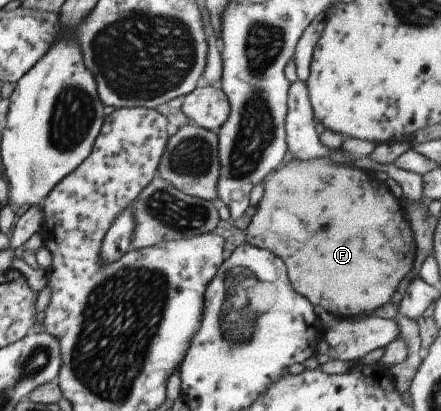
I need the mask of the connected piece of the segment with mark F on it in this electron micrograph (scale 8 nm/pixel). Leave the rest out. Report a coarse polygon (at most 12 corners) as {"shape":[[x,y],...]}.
{"shape":[[327,157],[267,176],[246,244],[337,319],[379,309],[416,242],[384,182]]}

